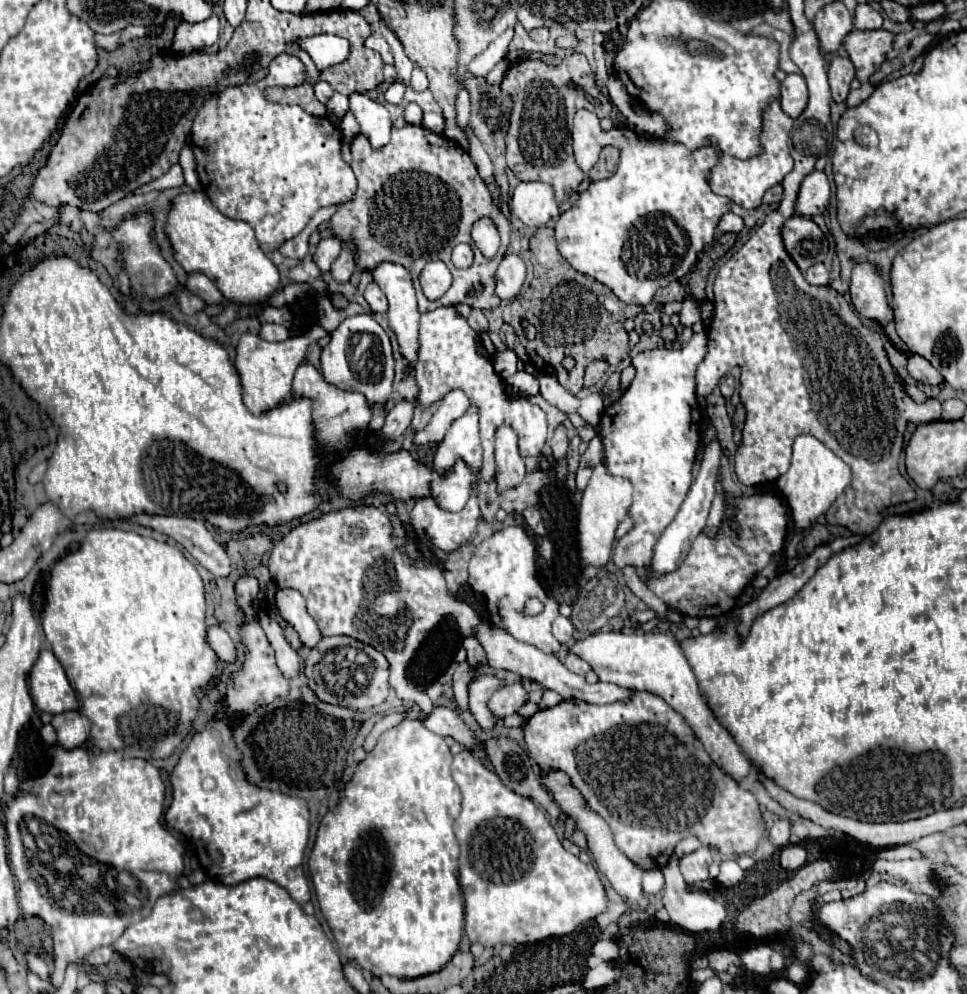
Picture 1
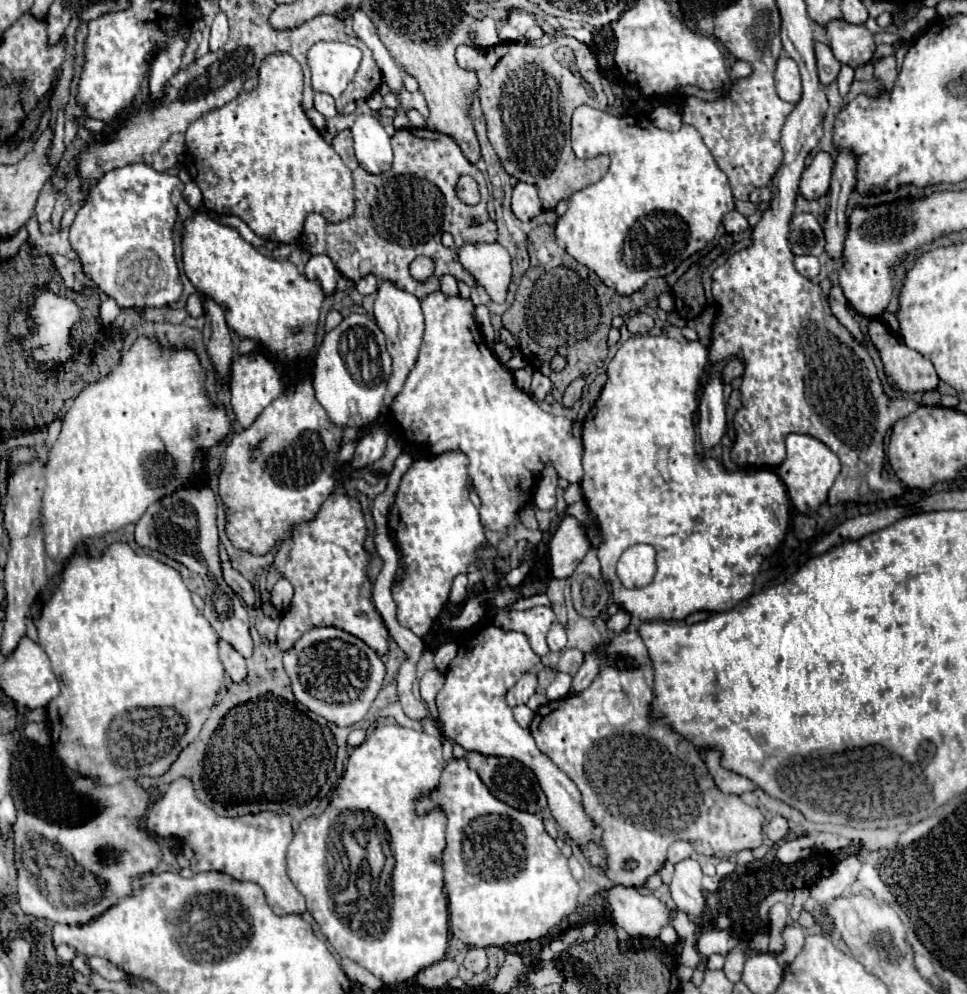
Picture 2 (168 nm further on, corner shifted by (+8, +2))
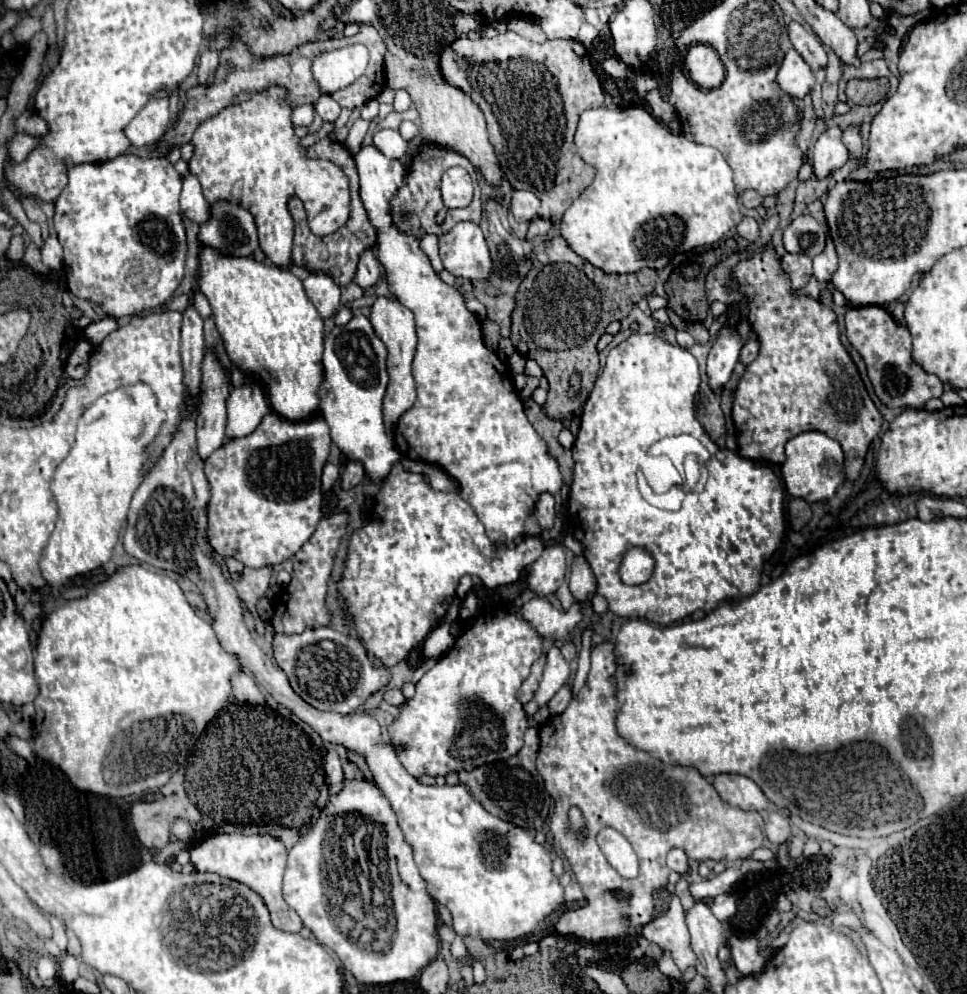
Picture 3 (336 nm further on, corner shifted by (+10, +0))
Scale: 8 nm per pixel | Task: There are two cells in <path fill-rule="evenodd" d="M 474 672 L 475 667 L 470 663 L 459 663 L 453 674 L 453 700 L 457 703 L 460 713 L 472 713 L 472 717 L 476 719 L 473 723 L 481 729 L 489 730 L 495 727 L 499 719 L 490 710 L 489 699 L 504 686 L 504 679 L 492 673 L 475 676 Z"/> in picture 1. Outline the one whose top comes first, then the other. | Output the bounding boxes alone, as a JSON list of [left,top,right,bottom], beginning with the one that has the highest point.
[[453,662,475,714],[467,673,504,729]]

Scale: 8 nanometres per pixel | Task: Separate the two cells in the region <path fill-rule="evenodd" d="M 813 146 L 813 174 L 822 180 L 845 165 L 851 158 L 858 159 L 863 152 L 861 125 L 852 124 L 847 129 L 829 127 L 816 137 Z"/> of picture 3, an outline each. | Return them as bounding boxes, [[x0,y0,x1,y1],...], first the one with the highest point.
[[842,124,863,159],[813,127,851,180]]

